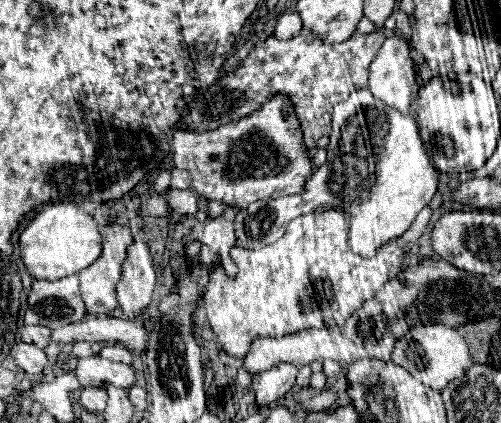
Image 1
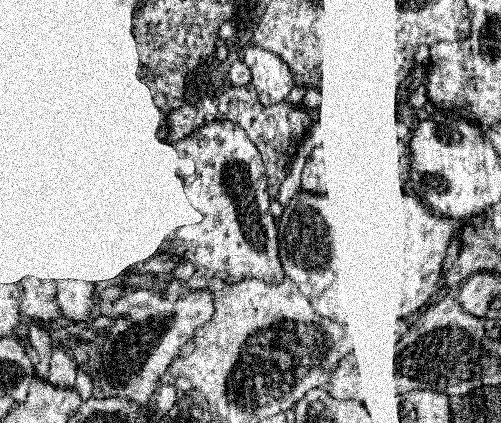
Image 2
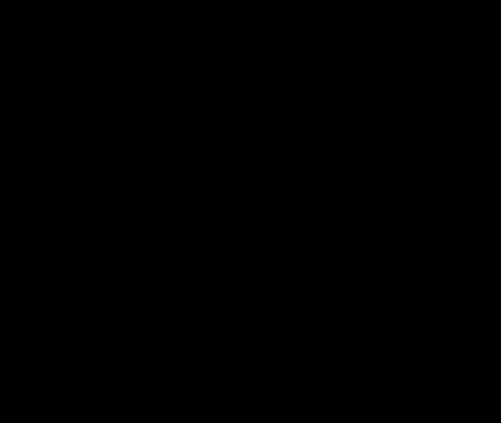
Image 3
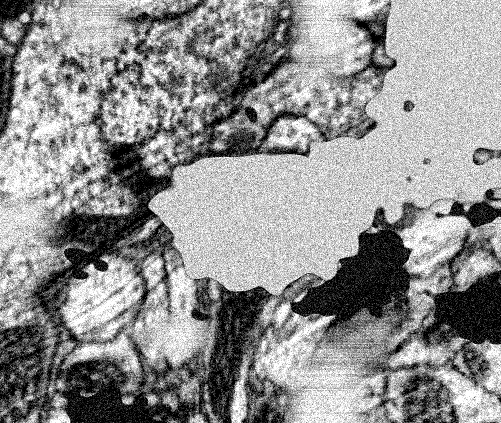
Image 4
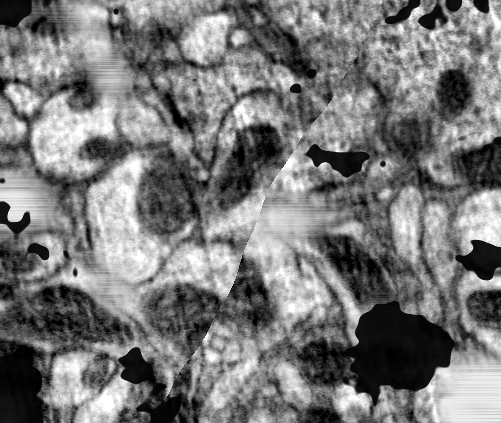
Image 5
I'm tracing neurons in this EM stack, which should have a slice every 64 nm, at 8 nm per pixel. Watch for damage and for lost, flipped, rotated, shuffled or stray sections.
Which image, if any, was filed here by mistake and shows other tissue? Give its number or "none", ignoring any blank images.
none

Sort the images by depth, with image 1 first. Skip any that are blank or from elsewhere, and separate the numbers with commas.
1, 4, 5, 2

